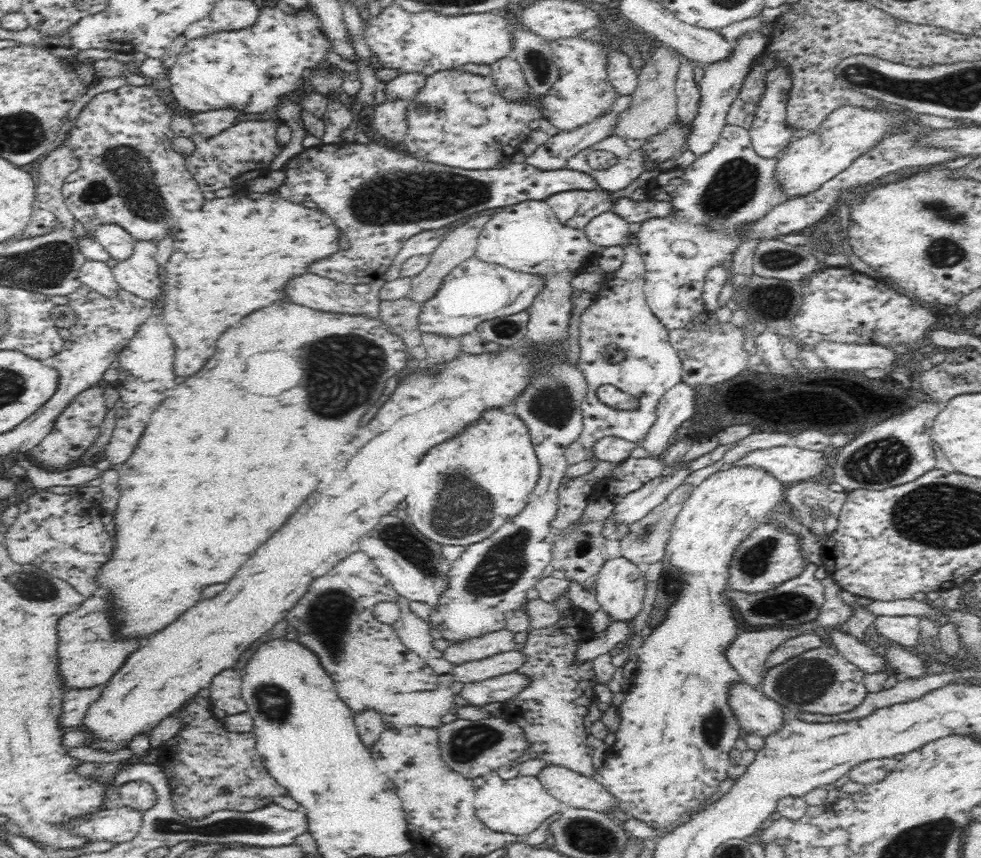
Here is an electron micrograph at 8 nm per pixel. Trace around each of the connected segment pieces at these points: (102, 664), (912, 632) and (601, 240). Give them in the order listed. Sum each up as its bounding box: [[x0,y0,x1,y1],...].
[[58,596,138,688],[875,616,920,646],[584,211,629,248]]

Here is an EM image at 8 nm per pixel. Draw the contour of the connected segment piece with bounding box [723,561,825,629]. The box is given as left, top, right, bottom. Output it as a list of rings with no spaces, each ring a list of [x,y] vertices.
[[[807,561],[807,566],[802,574],[792,578],[777,586],[775,589],[758,593],[750,594],[742,591],[726,589],[723,592],[731,601],[731,604],[736,606],[743,624],[748,626],[769,626],[771,628],[790,628],[790,626],[800,626],[806,622],[812,622],[816,615],[820,614],[822,606],[825,602],[825,588],[823,581],[814,578],[814,571],[818,568],[817,564]]]

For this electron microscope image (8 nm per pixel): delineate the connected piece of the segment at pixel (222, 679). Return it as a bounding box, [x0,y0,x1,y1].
[210,670,248,715]

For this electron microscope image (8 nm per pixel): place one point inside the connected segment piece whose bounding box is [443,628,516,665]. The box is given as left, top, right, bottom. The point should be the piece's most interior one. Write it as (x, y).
(489, 644)

